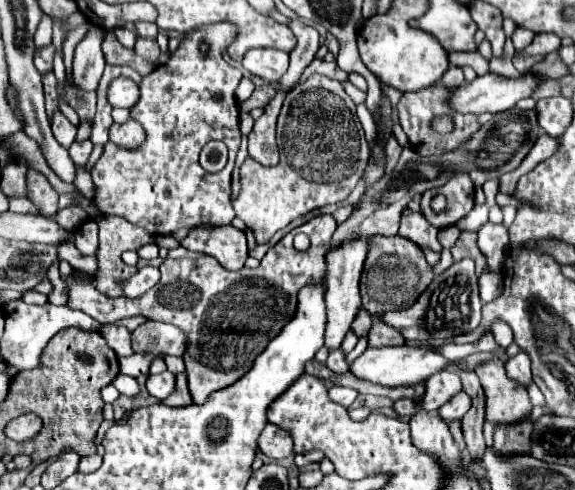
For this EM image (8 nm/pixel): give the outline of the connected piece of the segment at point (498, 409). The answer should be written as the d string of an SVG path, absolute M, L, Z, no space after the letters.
M486 361L476 367L476 375L486 393L486 419L492 425L514 425L522 417L530 417L532 403L528 391L506 377L502 361Z

